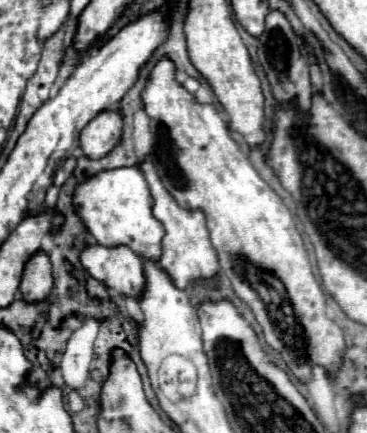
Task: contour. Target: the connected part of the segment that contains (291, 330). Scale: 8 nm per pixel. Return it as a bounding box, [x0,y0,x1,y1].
[142,58,342,382]

